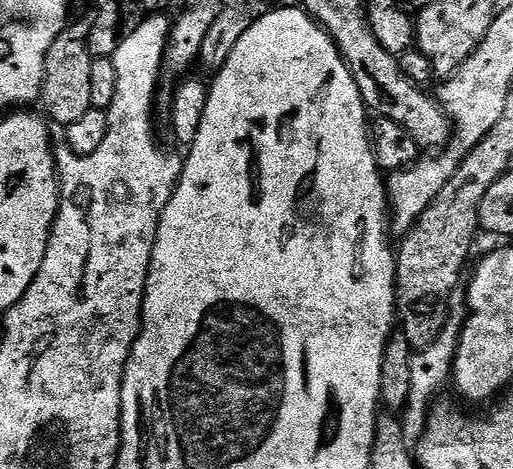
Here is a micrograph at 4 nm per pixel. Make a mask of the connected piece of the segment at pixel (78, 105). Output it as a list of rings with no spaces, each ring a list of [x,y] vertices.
[[[73,22],[50,45],[44,62],[44,80],[40,90],[39,102],[44,103],[43,114],[53,124],[63,128],[69,127],[74,121],[78,121],[90,108],[90,69],[93,57],[88,51],[88,29],[82,22]]]

